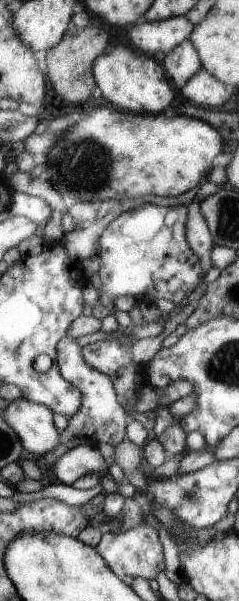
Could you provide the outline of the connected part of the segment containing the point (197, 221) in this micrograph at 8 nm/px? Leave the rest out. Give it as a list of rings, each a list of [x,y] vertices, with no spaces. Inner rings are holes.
[[[194,202],[188,204],[188,217],[190,218],[187,223],[187,240],[191,244],[191,248],[195,250],[196,255],[200,257],[202,267],[202,275],[200,275],[200,284],[204,283],[207,271],[213,266],[211,255],[212,248],[215,246],[212,234],[210,233],[206,219],[200,211],[200,205]]]

